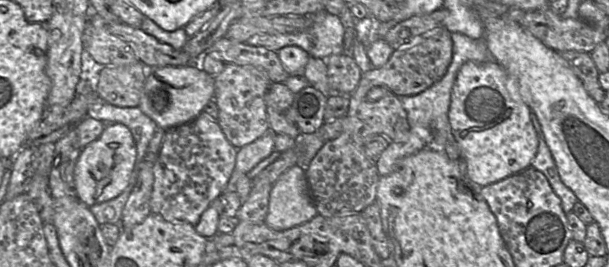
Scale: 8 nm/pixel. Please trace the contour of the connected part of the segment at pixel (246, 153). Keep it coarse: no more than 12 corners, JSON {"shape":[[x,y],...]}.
{"shape":[[270,130],[238,149],[226,192],[236,192],[240,176],[248,174],[275,150]]}

